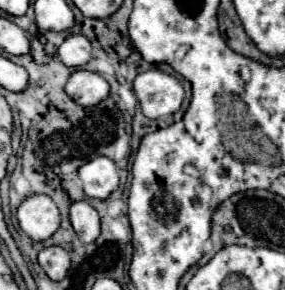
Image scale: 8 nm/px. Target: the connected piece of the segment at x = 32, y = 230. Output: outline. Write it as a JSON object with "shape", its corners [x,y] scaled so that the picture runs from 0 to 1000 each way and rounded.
{"shape":[[[116,669],[60,717],[60,759],[102,821],[151,834],[207,786],[214,738],[165,669]]]}

